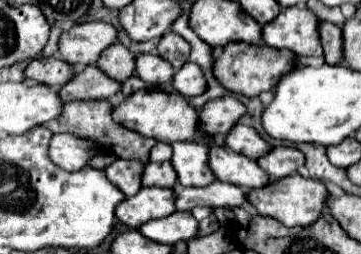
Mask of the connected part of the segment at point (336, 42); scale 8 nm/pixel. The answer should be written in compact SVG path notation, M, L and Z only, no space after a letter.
M323 21L319 31L321 31L323 51L325 51L325 61L329 65L343 63L343 31L341 31L341 27Z

